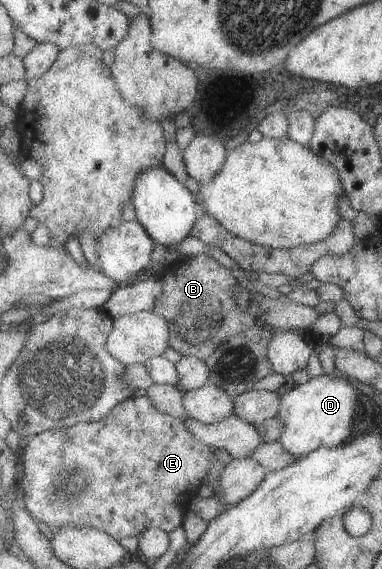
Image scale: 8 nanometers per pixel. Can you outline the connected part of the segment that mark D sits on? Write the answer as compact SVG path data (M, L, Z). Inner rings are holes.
M318 375L309 382L296 385L282 396L278 416L284 422L279 441L297 459L305 458L322 446L340 447L351 440L353 420L359 410L361 392L349 379Z

